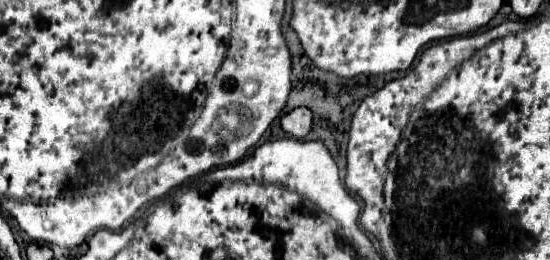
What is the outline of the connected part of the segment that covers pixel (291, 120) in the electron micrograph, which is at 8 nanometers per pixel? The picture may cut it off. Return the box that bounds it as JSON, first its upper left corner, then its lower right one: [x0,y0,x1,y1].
[282,108,312,140]

